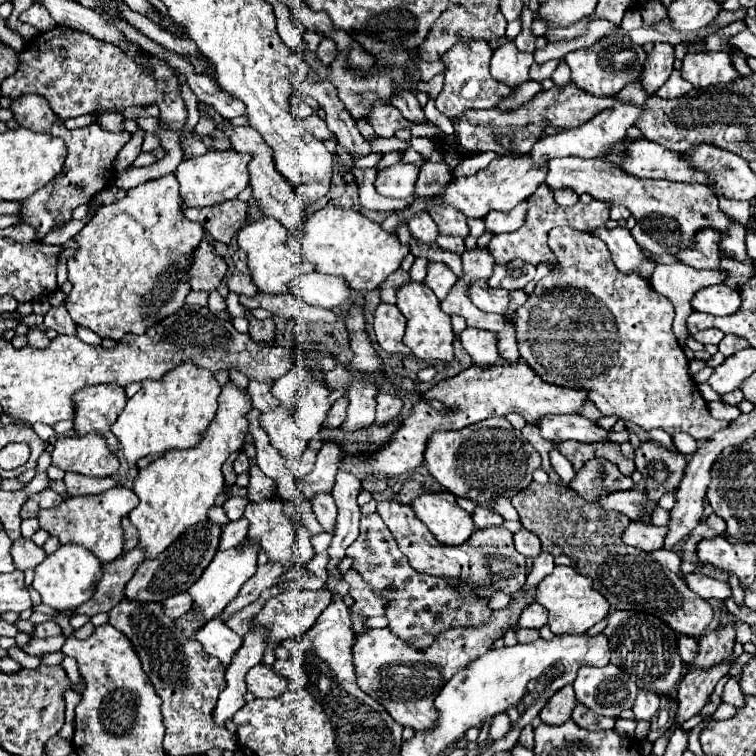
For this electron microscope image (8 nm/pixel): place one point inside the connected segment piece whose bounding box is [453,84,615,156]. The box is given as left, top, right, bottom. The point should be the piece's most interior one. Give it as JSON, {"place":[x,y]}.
{"place":[568,107]}

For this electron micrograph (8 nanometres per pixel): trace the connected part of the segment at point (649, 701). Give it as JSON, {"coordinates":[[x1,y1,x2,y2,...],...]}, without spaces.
{"coordinates":[[639,690,633,706,633,714,639,720,651,722,659,712,659,694,649,692,649,690]]}

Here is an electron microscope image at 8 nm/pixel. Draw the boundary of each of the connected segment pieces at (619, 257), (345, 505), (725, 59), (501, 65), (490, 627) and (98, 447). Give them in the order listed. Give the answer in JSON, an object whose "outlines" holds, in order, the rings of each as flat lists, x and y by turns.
{"outlines":[[[595,228,589,232,591,236,603,240,613,256,613,262,617,264,617,268,621,272,639,272,645,280,651,280,651,268,655,268,655,262,647,260,639,248,639,244,635,242,635,238,631,236,631,232,627,228]],[[339,466,337,472,337,480,333,486,331,496,335,498,337,504,337,522,335,522,335,530,333,530,333,540,327,548,329,554,329,562,327,562,327,574,331,578,341,580,341,572,339,572,339,562,345,558,345,550,357,540,359,536,359,506,357,506,357,494,361,492,361,482,351,476,349,472,343,472,343,468]],[[725,50,721,52,701,52,701,54,687,54,683,58,681,74,687,82,693,84,693,88,707,88,711,84,719,82,731,82,737,80,741,74,733,68,729,54]],[[513,42,503,44,491,58,491,76,511,88,529,80,529,66,533,64,531,52,521,52]],[[531,588,527,592,515,592,511,596,511,604,503,610,493,610,491,620,479,624,479,626,467,626,467,628,449,628,435,636,435,642,429,648,417,650,405,640,391,634,387,628,381,630,369,630,363,636,355,638,353,646,353,658,355,658,355,672,357,672,357,684,367,692,371,698,379,700,379,704,385,706,385,710,401,724,411,726,415,730,431,728,435,722,435,706,433,700,441,692,441,688,469,662,483,656,493,648,493,642,503,638,507,630,517,628,517,620,529,604,537,600,537,588]],[[97,434,59,438,51,452,51,462,63,472,85,476,113,476,119,468,117,456,107,450,107,444]]]}

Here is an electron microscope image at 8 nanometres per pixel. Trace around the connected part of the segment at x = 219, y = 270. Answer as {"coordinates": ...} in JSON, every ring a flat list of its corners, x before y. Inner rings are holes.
{"coordinates":[[201,242,195,250,191,268,189,268,189,284,193,290,217,290,219,284,225,280,227,264,225,260,213,250,211,244]]}

